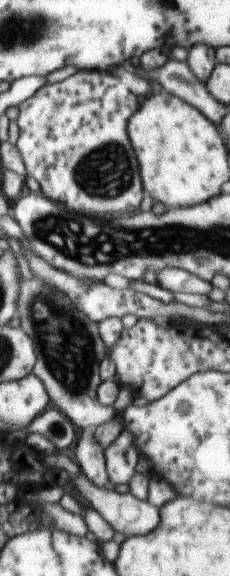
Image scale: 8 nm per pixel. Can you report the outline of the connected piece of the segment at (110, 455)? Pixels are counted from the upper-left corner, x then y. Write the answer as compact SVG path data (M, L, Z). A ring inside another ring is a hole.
M123 429L115 442L107 448L103 448L103 458L105 463L105 474L107 474L107 485L111 487L117 484L129 484L137 469L137 454L133 446L133 436L129 430Z

